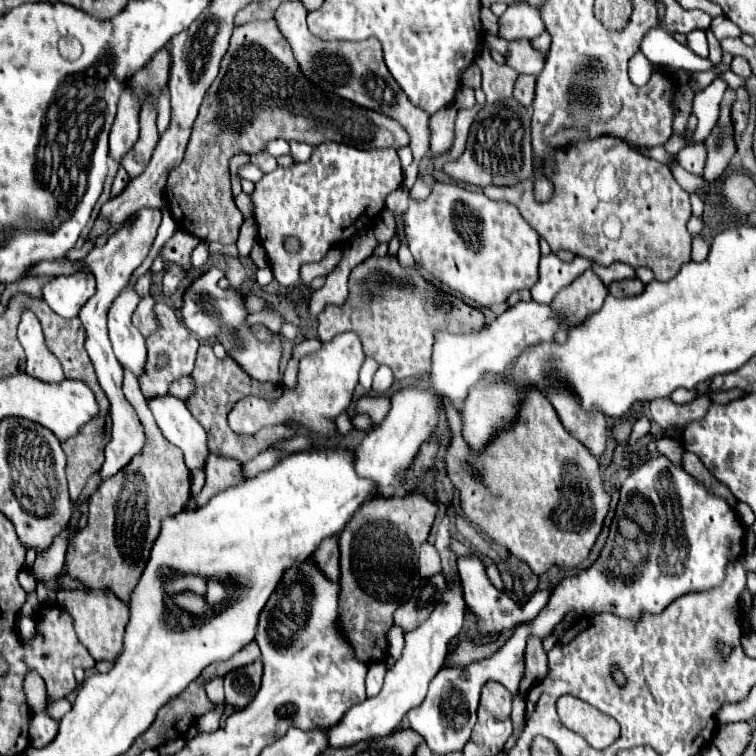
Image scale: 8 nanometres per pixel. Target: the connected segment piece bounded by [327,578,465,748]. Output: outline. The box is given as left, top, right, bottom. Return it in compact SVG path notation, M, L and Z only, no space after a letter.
M457 578L455 584L448 583L441 594L440 601L435 606L435 610L431 612L431 616L421 626L417 626L415 630L405 634L403 656L401 656L401 660L397 660L387 670L387 676L385 676L387 680L385 680L385 686L383 686L381 694L377 694L375 698L367 698L365 702L357 704L355 708L351 708L345 714L345 718L337 726L327 728L329 746L333 746L333 748L351 746L351 744L357 744L361 740L387 736L397 728L401 718L411 708L415 708L417 704L423 702L429 682L433 680L435 672L439 672L443 668L443 664L445 664L451 640L457 638L461 634L461 628L463 628L465 600L463 600L463 589L459 578Z

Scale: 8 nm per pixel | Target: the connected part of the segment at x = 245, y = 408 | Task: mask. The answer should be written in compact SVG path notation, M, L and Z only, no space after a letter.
M345 332L335 336L331 342L325 342L319 352L313 352L301 358L297 388L293 390L283 388L283 396L279 400L265 400L257 396L239 400L229 414L231 430L237 434L255 434L263 426L275 426L275 424L285 424L287 420L293 420L297 424L303 424L317 438L337 436L333 418L349 408L363 360L365 360L365 354L357 334Z

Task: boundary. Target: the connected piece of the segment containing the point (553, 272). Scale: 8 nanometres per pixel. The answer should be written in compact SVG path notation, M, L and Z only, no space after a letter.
M555 254L543 256L539 264L539 280L531 288L533 300L539 304L549 304L561 288L565 288L587 268L591 268L591 260L583 260L579 256L575 256L571 262L561 262Z

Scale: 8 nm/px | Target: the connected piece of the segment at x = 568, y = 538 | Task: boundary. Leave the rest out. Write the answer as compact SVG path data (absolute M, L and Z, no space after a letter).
M531 390L515 428L501 432L481 452L481 456L473 456L469 446L463 442L457 408L451 404L445 408L445 412L453 432L453 440L445 458L447 474L461 494L461 508L467 520L479 526L493 542L507 548L515 558L525 562L535 574L545 574L553 564L563 570L573 570L587 560L597 536L601 534L611 496L603 486L597 458L567 434L549 400L539 390Z

